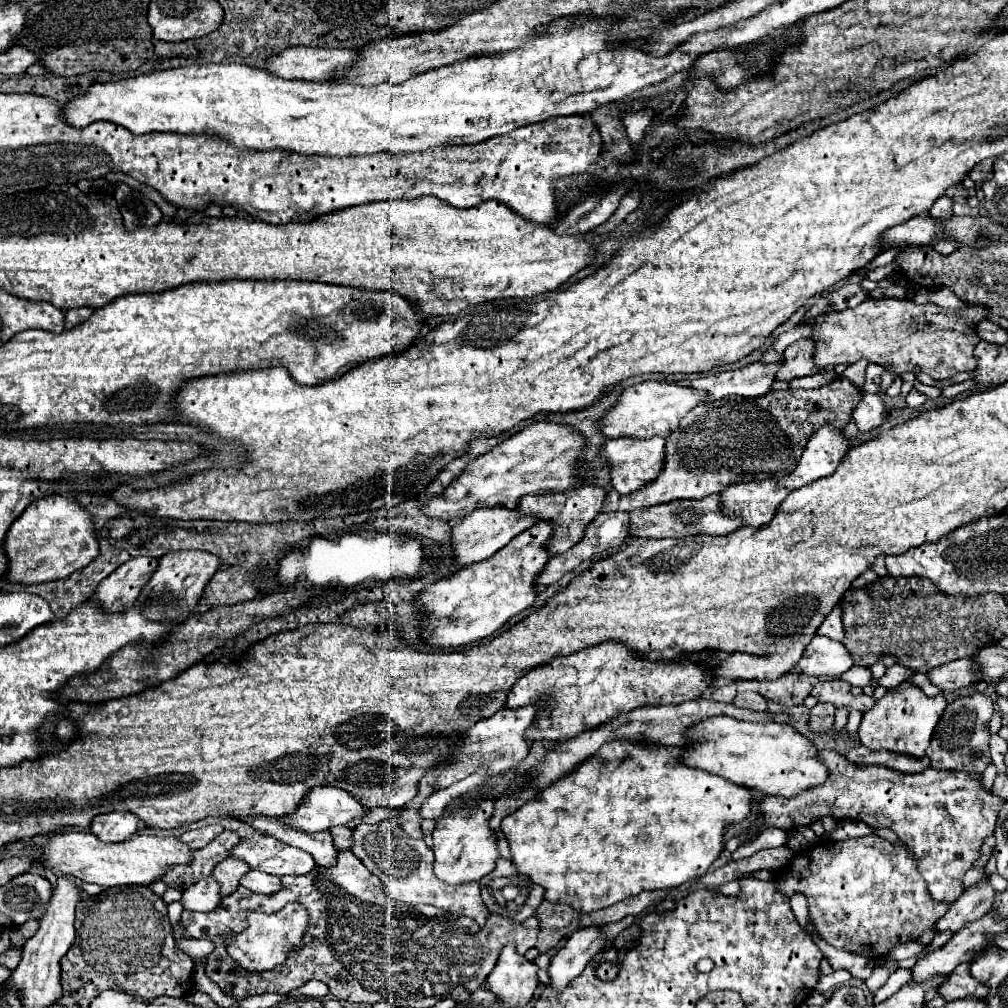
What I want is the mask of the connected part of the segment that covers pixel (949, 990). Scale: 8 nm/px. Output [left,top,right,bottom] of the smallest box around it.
[939,963,989,1001]

